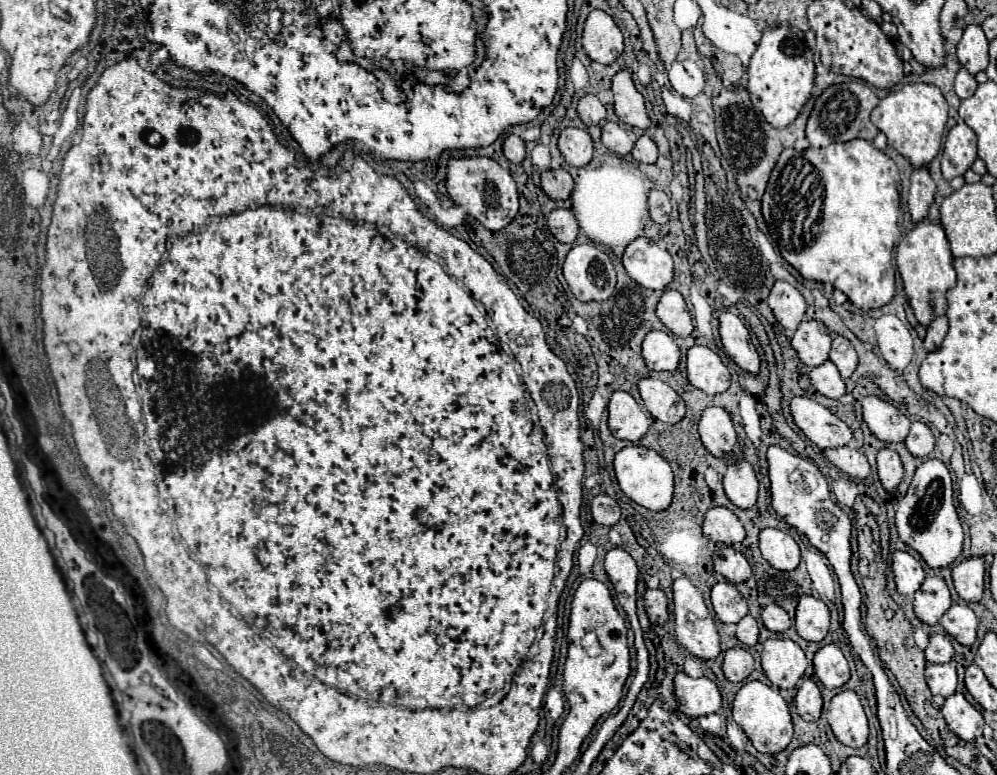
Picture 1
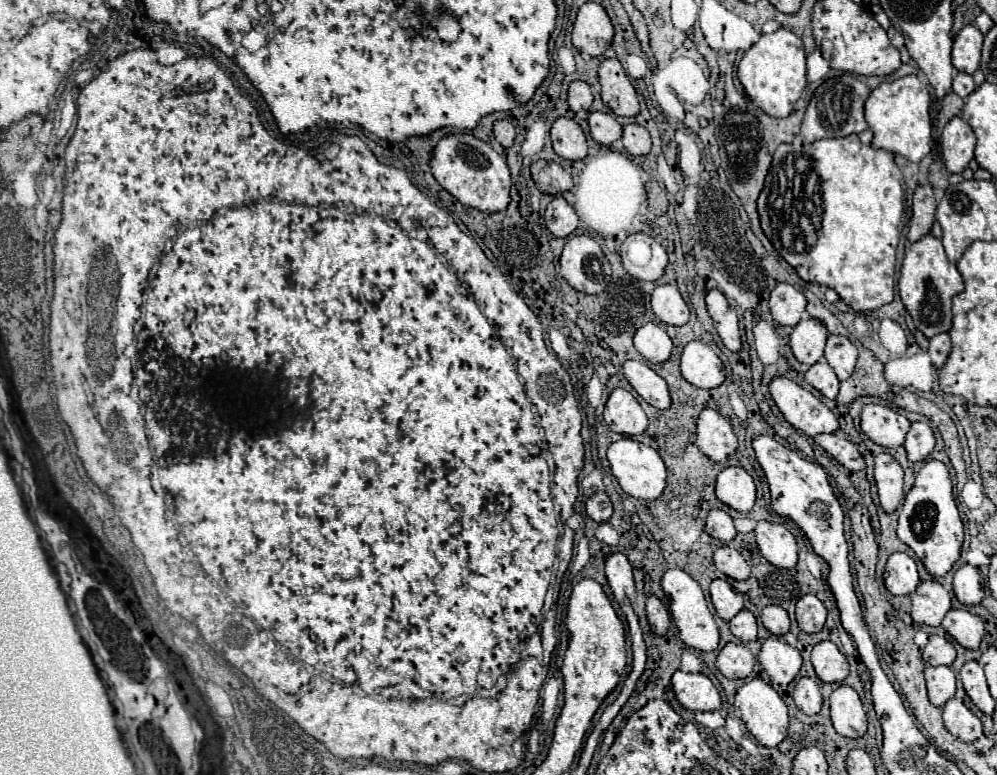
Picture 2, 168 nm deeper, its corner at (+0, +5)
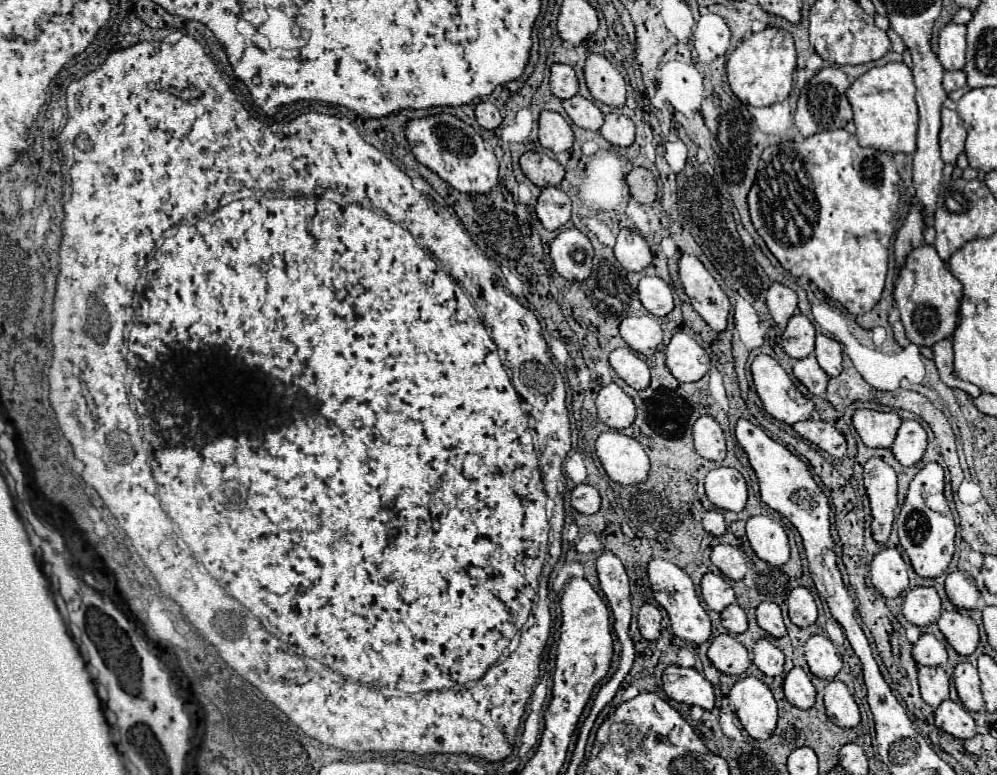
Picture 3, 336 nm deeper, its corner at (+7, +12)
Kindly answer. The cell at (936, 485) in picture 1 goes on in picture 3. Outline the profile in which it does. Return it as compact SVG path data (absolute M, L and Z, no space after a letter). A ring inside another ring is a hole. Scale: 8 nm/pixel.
M935 461L927 463L917 471L913 481L909 483L907 497L897 515L899 543L911 559L911 567L921 577L939 577L945 573L951 557L953 557L953 537L955 537L955 521L953 513L943 495L943 467Z

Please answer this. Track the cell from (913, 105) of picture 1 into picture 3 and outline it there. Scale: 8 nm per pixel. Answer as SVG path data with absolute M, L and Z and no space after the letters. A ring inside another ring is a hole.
M887 63L873 67L847 89L847 99L853 107L853 121L857 127L857 139L861 147L875 147L891 153L913 153L917 143L917 103L915 83L911 69L905 63Z

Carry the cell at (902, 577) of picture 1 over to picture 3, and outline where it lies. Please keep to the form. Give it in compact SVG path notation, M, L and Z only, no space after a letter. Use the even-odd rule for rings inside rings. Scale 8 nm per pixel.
M885 547L871 561L871 581L873 587L883 593L887 599L897 597L899 593L909 589L907 563L901 553L893 547Z

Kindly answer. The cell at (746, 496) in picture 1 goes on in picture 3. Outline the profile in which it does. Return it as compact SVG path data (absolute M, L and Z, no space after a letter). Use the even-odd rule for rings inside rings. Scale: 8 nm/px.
M717 467L705 477L705 491L709 501L727 511L741 511L747 503L747 483L733 467Z

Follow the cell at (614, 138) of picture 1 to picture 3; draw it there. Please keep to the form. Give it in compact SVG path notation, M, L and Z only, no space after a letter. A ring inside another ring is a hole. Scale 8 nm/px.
M575 95L567 101L563 101L563 109L573 119L575 125L579 125L587 131L599 131L599 127L603 125L603 119L605 119L601 109L593 101L587 101L581 95Z

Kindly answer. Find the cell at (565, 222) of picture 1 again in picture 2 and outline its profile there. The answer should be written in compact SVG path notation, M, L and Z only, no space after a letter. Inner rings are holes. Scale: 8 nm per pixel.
M562 196L554 198L548 204L544 220L546 220L548 230L554 236L558 236L558 238L566 238L566 236L570 236L578 228L578 216L576 216L576 212L574 212L574 208Z

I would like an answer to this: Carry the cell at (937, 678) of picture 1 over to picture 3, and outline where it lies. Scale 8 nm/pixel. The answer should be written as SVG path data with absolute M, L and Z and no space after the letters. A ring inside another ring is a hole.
M919 667L919 685L923 701L937 707L949 697L949 677L943 667Z

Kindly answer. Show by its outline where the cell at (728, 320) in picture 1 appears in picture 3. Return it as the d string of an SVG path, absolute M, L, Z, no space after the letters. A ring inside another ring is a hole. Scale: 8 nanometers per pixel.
M683 255L679 259L679 279L691 305L705 319L705 323L717 333L725 331L729 299L703 263L693 255Z

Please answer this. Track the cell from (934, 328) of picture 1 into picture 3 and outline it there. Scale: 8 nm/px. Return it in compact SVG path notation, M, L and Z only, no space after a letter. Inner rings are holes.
M941 339L939 343L935 343L933 347L933 361L937 365L937 371L939 371L939 377L945 385L949 387L957 387L957 389L963 389L967 391L973 399L981 395L979 387L975 387L973 383L965 383L961 379L957 379L953 375L953 345L951 345L951 339Z

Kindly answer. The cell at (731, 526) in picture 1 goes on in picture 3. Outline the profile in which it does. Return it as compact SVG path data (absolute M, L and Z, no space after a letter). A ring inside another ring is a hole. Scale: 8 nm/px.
M707 511L707 513L703 515L703 527L705 527L707 533L711 533L711 535L715 535L715 537L723 535L725 529L727 529L725 519L723 519L723 515L721 515L719 511Z

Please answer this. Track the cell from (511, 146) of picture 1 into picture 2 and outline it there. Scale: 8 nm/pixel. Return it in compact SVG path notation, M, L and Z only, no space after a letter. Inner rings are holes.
M496 120L494 122L494 138L502 146L512 146L514 144L514 136L516 136L516 130L508 120Z

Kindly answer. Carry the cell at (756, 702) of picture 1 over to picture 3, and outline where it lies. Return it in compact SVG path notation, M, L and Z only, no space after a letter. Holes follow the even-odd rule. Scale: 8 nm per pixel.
M757 677L739 679L729 695L729 707L753 739L767 739L777 727L777 703L771 689Z

